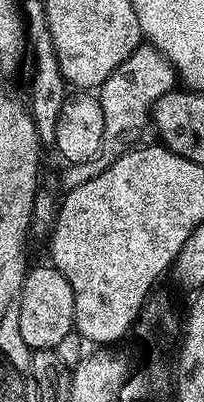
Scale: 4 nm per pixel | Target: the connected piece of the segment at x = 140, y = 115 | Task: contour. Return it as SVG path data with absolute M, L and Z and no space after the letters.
M143 42L136 50L132 50L132 54L128 54L128 58L124 58L124 62L120 62L120 66L112 70L112 74L102 83L97 93L100 106L104 110L102 148L96 158L83 164L71 164L65 169L67 172L62 176L63 189L84 186L84 182L96 178L96 174L104 174L104 170L108 170L108 166L112 166L116 158L139 147L147 139L146 131L151 131L154 104L169 92L175 91L174 78L176 79L176 71L170 64L170 59L153 44Z

